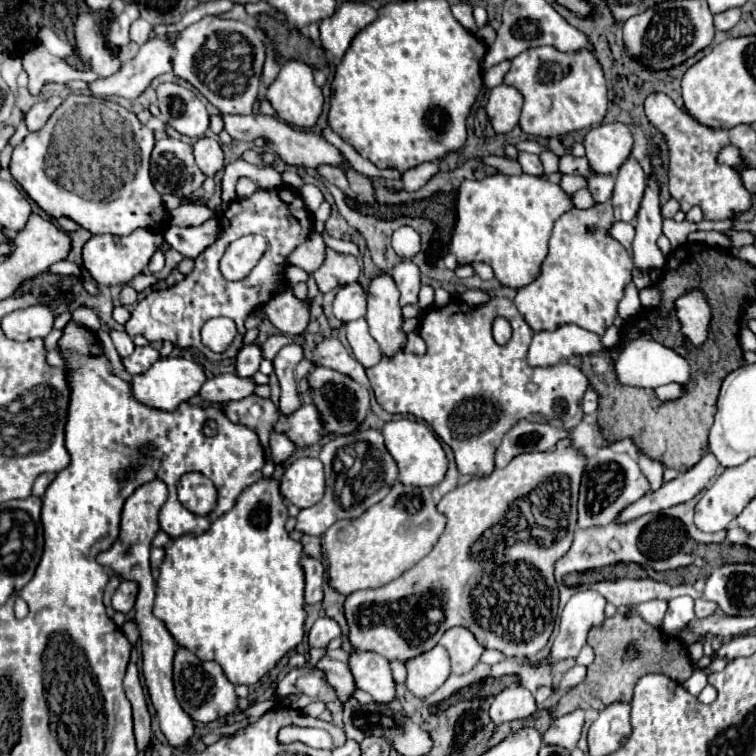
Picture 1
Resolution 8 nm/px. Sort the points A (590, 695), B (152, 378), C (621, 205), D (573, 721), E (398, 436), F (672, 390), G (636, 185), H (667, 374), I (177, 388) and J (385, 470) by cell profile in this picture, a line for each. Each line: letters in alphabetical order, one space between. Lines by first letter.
A
B I
C G
D
E
F
H
J

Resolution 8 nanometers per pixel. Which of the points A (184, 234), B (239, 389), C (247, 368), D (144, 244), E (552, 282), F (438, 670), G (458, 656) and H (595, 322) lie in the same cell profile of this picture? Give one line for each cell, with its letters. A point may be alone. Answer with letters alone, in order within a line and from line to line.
A
B
C
D
E H
F
G

